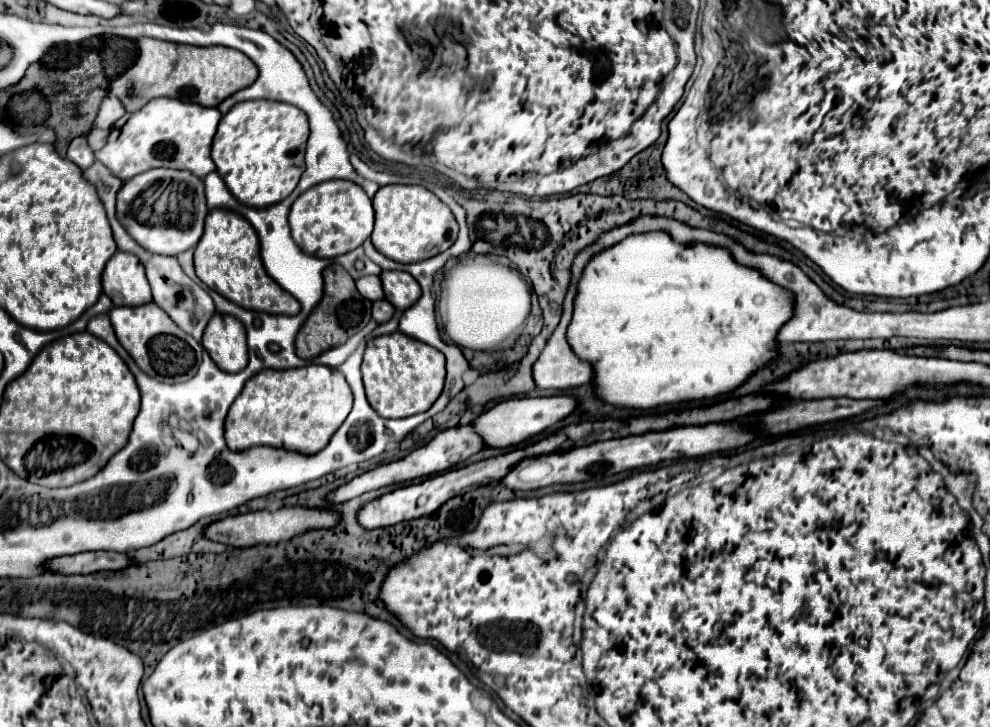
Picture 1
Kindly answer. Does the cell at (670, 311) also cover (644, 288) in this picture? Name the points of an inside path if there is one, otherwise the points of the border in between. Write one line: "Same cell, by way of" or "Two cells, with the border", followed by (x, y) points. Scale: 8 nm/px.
Same cell, by way of (644, 302)

